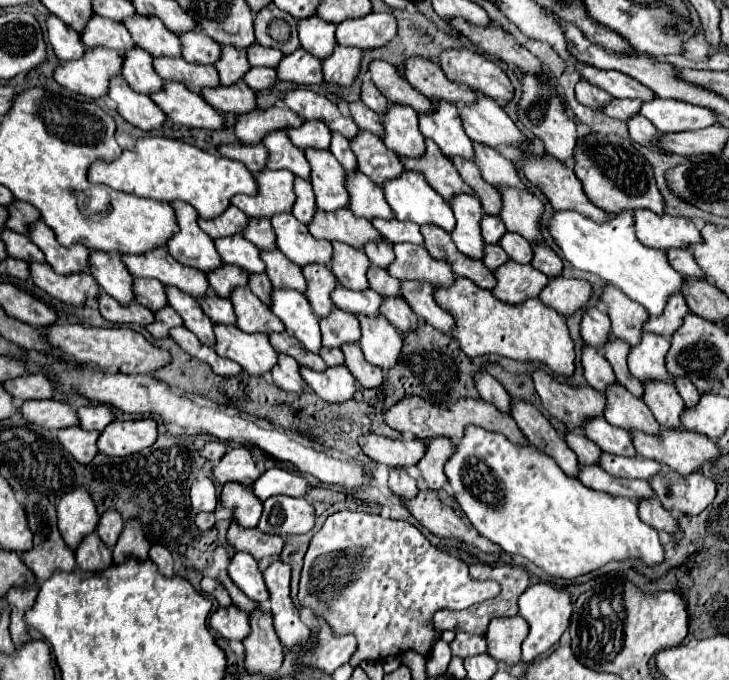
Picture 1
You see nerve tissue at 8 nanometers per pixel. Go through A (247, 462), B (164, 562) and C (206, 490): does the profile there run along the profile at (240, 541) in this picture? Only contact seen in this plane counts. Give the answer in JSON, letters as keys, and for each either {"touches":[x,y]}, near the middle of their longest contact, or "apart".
{"A":"apart","B":"apart","C":"apart"}

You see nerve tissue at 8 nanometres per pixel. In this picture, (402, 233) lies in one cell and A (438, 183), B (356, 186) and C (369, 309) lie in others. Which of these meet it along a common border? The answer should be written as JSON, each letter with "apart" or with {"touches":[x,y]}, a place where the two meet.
{"A":"apart","B":{"touches":[382,218]},"C":"apart"}

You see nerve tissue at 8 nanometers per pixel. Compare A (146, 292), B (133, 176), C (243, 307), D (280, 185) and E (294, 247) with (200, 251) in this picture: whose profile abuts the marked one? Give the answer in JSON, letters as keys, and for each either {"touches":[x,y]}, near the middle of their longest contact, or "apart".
{"A":"apart","B":{"touches":[188,204]},"C":"apart","D":"apart","E":"apart"}

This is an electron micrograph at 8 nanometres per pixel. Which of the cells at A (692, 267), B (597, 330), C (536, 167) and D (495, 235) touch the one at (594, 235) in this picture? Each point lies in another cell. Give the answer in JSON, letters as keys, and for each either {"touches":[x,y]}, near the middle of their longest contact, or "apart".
{"A":{"touches":[674,266]},"B":"apart","C":{"touches":[584,216]},"D":"apart"}

